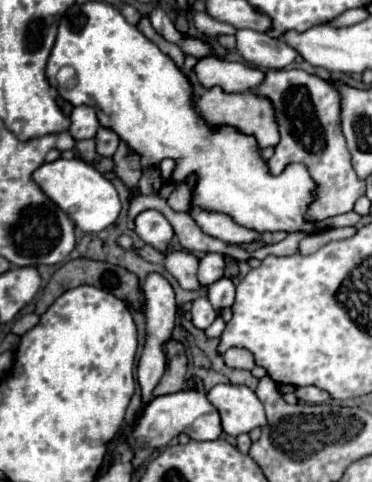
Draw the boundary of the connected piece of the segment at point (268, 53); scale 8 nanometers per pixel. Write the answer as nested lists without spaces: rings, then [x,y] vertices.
[[[238,29],[236,41],[240,55],[260,69],[282,69],[298,55],[290,45],[252,29]]]

